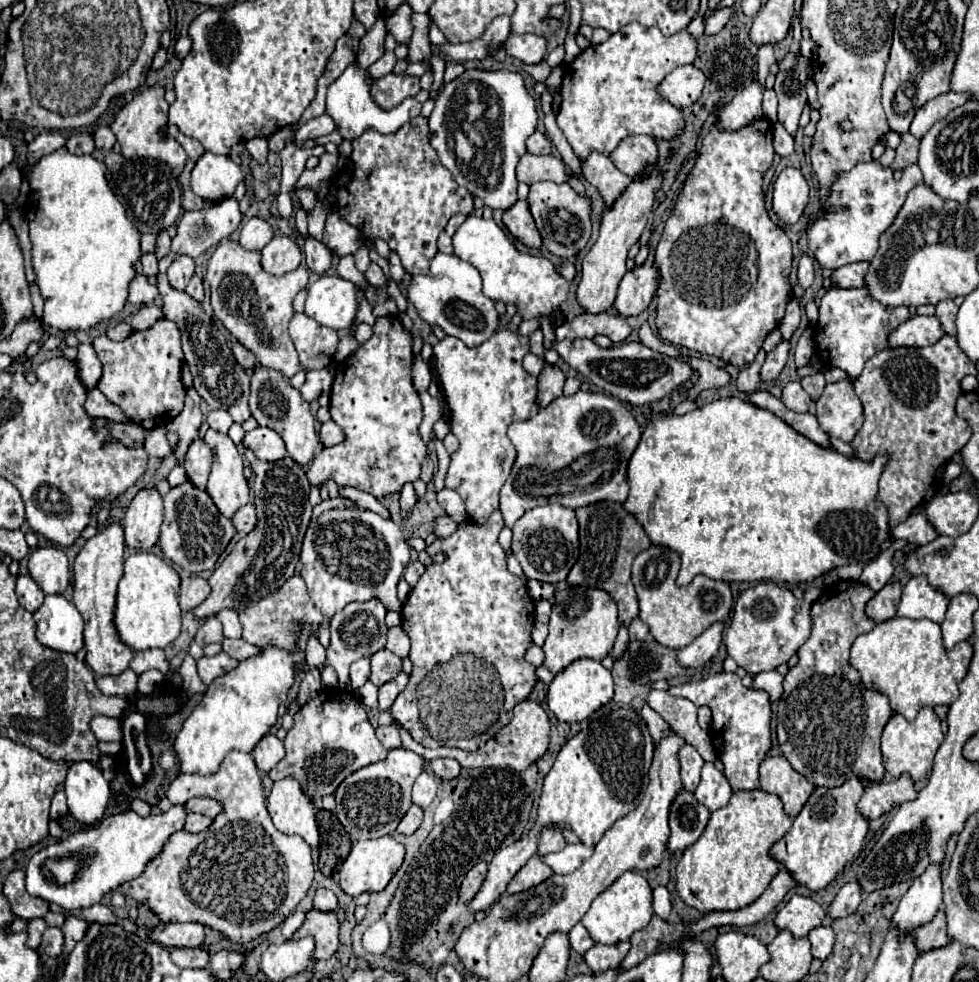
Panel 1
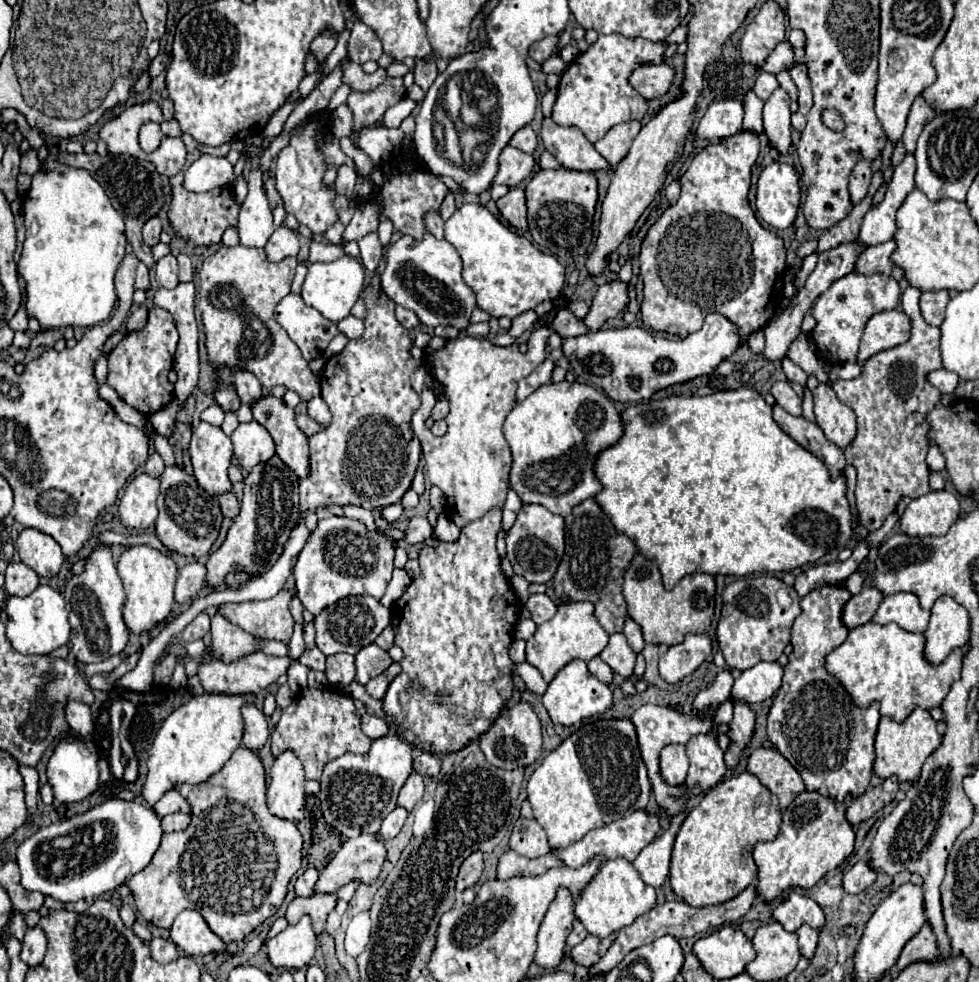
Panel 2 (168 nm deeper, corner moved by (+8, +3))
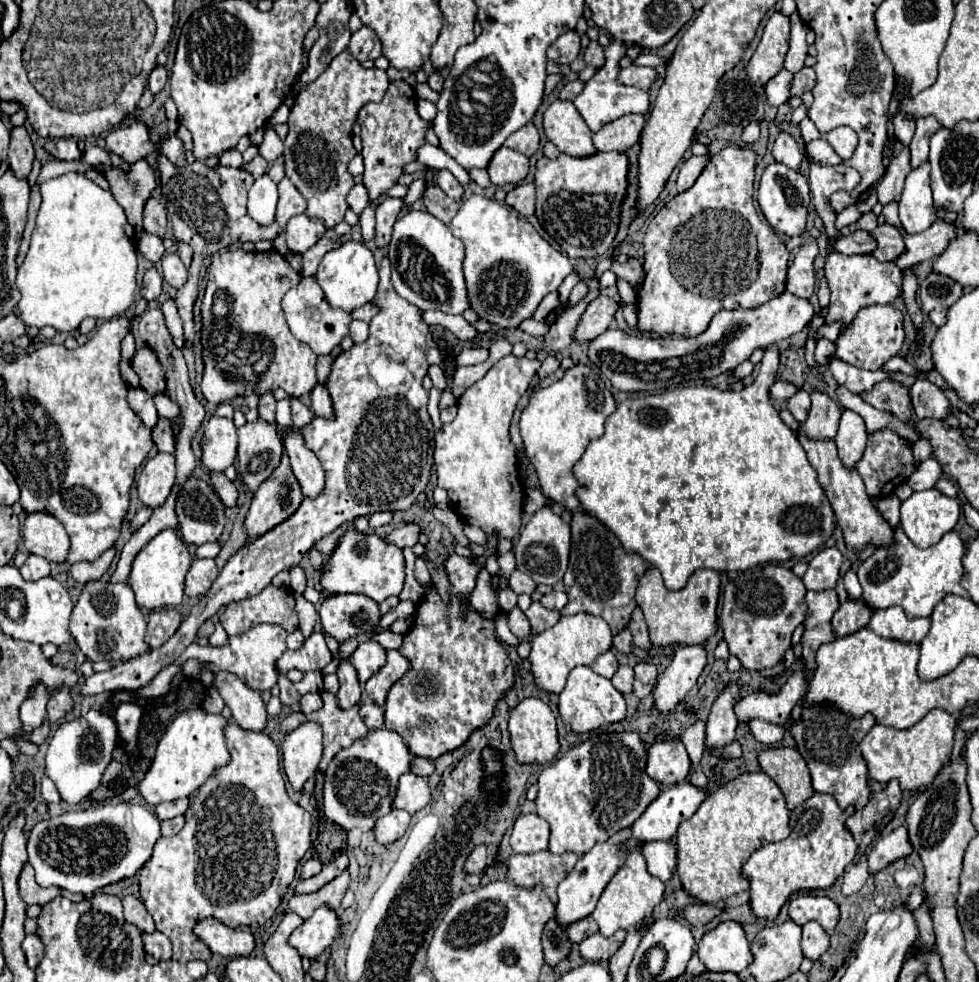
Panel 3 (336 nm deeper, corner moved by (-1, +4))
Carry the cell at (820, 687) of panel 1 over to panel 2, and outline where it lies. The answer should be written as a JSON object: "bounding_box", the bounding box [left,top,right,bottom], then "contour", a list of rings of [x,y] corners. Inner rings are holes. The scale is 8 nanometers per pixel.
{"bounding_box":[768,586,880,802],"contour":[[[822,586],[812,590],[800,600],[802,614],[794,620],[792,626],[792,654],[784,666],[784,680],[780,690],[774,696],[774,704],[768,712],[768,740],[780,750],[780,754],[798,770],[808,790],[816,790],[822,796],[832,796],[834,800],[844,802],[846,796],[860,796],[870,782],[872,764],[874,764],[874,736],[880,722],[878,704],[874,702],[868,708],[856,708],[850,694],[840,686],[840,682],[828,674],[824,668],[824,658],[834,648],[838,648],[846,636],[848,628],[842,624],[842,608],[850,600],[850,592],[842,586]]]}

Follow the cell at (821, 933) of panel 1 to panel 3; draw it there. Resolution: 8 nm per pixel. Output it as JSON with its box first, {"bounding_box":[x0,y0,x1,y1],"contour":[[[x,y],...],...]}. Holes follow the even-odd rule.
{"bounding_box":[801,921,829,959],"contour":[[[809,921],[803,925],[803,939],[801,939],[803,955],[809,959],[819,959],[829,949],[829,935],[827,931],[817,923]]]}

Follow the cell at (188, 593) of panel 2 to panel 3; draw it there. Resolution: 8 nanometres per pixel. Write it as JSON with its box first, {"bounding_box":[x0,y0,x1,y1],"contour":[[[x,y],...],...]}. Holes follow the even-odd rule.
{"bounding_box":[185,559,219,597],"contour":[[[195,559],[185,579],[185,595],[187,597],[205,595],[213,585],[213,581],[217,579],[217,575],[219,575],[219,569],[213,559]]]}

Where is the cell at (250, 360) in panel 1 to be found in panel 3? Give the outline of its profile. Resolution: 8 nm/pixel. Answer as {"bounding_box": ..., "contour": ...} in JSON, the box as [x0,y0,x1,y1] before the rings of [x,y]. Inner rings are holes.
{"bounding_box":[259,393,277,425],"contour":[[[273,393],[259,395],[259,417],[271,425],[275,425],[275,405],[277,405],[277,401],[275,401]]]}

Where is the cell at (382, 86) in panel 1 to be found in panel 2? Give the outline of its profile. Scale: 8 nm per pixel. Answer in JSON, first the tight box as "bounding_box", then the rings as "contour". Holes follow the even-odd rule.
{"bounding_box":[348,78,406,134],"contour":[[[386,78],[376,90],[372,92],[352,92],[348,96],[348,106],[354,114],[352,134],[360,134],[372,124],[380,124],[384,112],[398,104],[406,96],[406,86],[402,78]]]}

